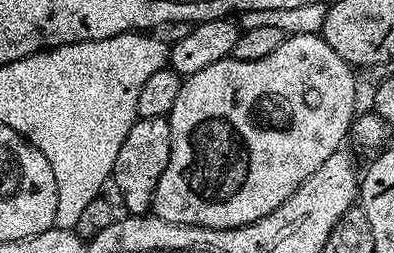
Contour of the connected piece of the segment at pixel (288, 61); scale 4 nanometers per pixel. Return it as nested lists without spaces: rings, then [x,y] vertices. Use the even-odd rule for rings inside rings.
[[[298,34],[285,36],[282,47],[278,47],[278,51],[266,55],[266,59],[254,59],[253,61],[225,59],[218,63],[210,63],[210,67],[205,67],[194,75],[184,77],[182,91],[178,91],[178,99],[167,115],[170,123],[170,163],[166,163],[166,171],[162,171],[162,179],[158,179],[151,212],[170,223],[186,223],[211,229],[237,229],[254,223],[258,219],[262,219],[262,215],[270,215],[270,211],[282,207],[282,203],[286,203],[286,199],[290,199],[290,195],[294,195],[294,191],[298,191],[298,187],[302,187],[302,183],[306,183],[306,179],[310,179],[310,175],[314,175],[314,171],[318,171],[318,167],[322,167],[322,163],[326,163],[326,159],[330,159],[330,155],[341,152],[343,145],[340,144],[349,140],[352,122],[358,116],[356,77],[352,73],[355,73],[353,66],[346,64],[325,43],[323,36]]]

